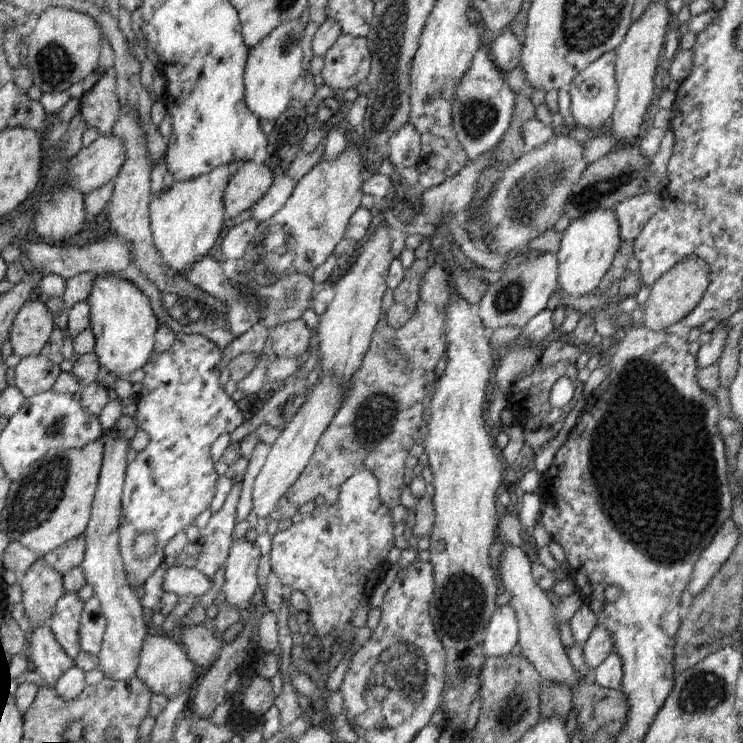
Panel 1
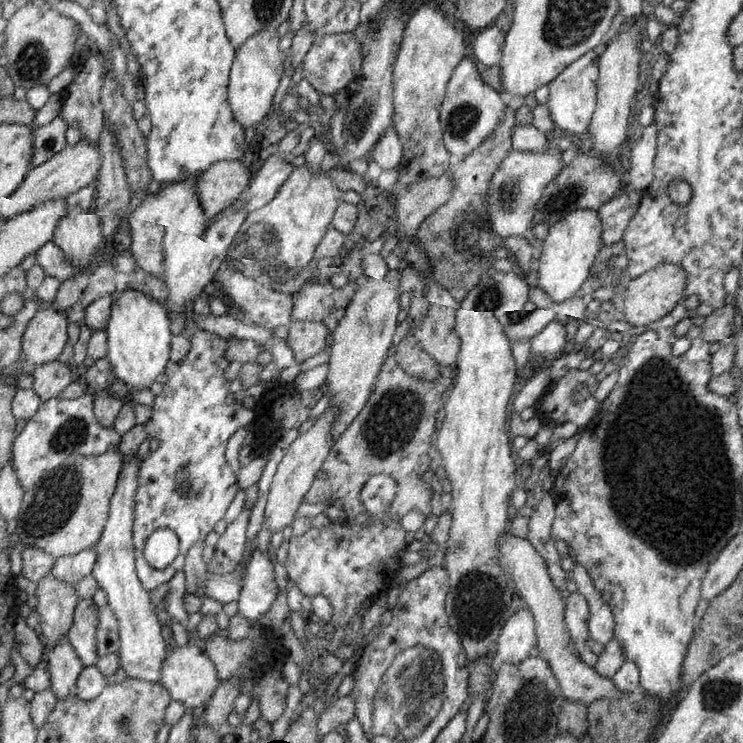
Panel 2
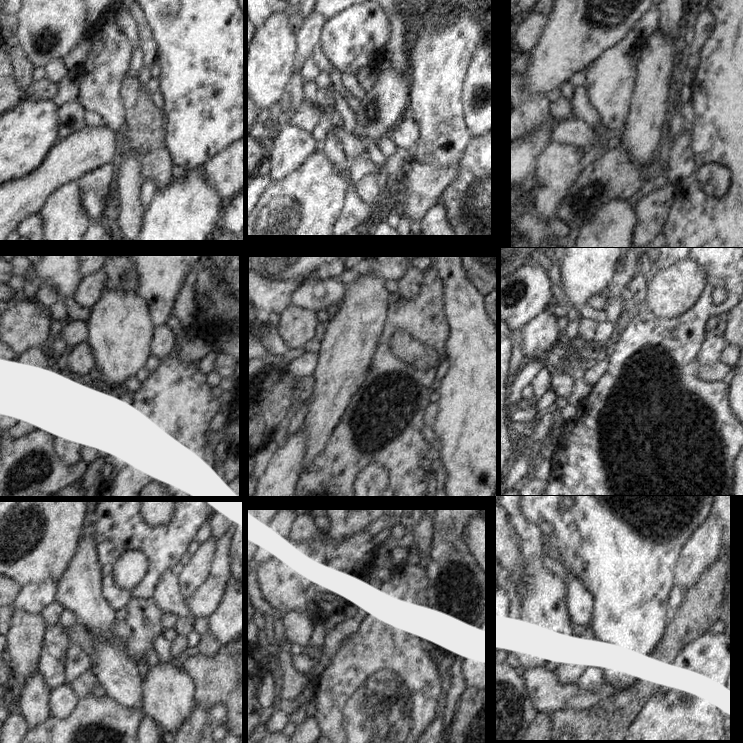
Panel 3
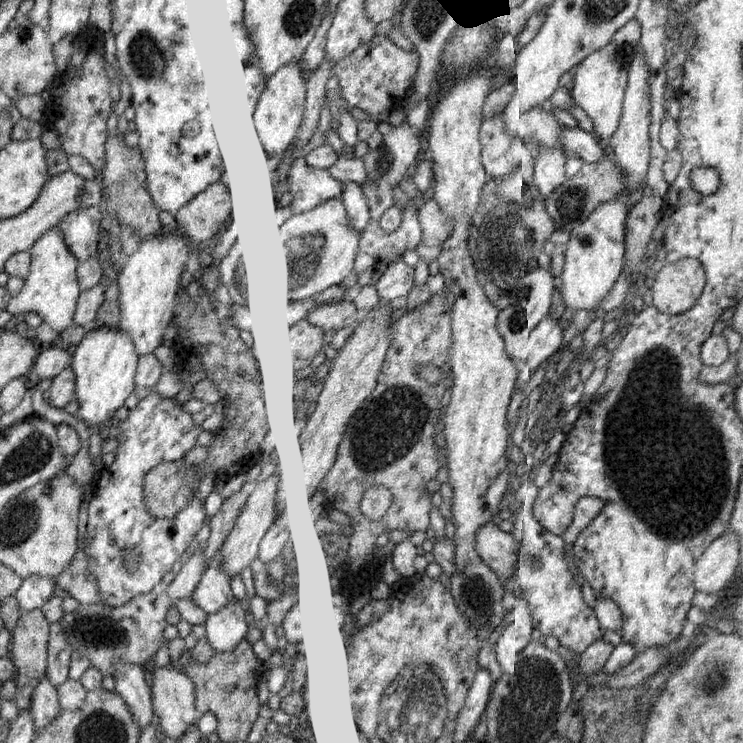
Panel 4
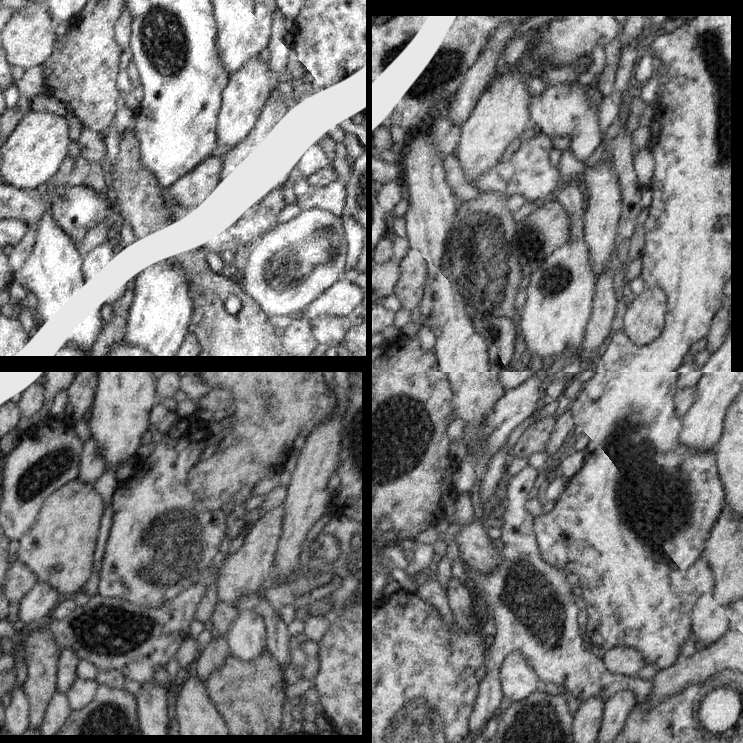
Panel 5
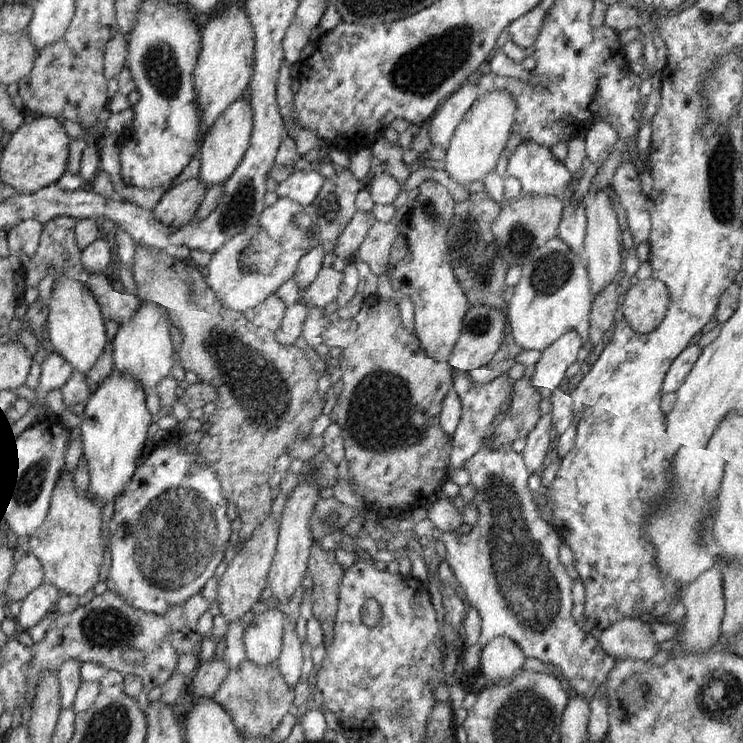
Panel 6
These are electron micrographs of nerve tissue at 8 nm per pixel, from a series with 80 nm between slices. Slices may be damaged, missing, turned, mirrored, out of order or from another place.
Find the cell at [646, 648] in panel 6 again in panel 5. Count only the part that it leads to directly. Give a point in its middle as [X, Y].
[621, 660]

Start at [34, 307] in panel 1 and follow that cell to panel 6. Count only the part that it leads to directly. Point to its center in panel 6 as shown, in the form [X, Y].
[7, 366]

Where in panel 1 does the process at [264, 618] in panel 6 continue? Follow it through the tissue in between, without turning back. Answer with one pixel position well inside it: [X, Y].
[241, 581]

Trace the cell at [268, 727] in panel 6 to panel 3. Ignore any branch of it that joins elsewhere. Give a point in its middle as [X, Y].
[233, 677]

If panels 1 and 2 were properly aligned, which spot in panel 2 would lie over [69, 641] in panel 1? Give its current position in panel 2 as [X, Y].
[86, 644]

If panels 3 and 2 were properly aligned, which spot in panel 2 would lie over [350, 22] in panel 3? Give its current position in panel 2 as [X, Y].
[331, 47]

